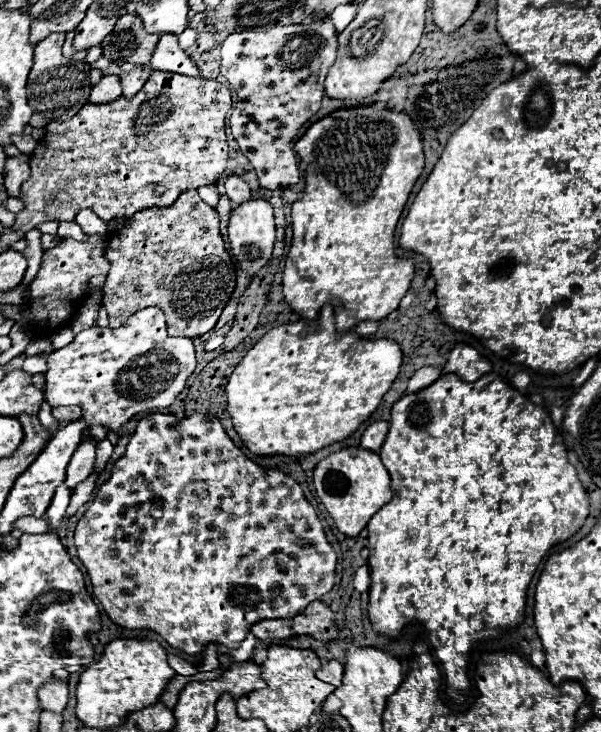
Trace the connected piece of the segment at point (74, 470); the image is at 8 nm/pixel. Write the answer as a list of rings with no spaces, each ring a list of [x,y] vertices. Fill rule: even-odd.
[[[88,434],[86,440],[80,442],[80,446],[76,448],[70,464],[68,464],[68,474],[66,474],[66,484],[70,488],[74,488],[78,482],[82,482],[84,478],[88,478],[94,470],[94,462],[96,462],[96,440]]]

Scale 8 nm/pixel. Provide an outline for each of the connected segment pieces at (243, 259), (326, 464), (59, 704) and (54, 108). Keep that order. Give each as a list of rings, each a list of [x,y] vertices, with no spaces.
[[[252,198],[248,202],[242,202],[240,206],[232,208],[230,220],[228,220],[228,238],[232,256],[238,260],[240,268],[244,272],[256,274],[266,262],[270,260],[274,240],[276,240],[276,228],[274,228],[274,210],[264,198]]]
[[[344,448],[318,462],[314,470],[314,488],[336,528],[350,538],[358,536],[366,528],[368,520],[384,506],[384,502],[392,498],[390,474],[380,456],[362,448]]]
[[[52,678],[52,682],[46,682],[40,688],[38,696],[40,696],[40,702],[42,702],[44,710],[62,712],[68,704],[68,680]]]
[[[56,32],[44,38],[34,48],[34,66],[28,76],[28,102],[32,108],[30,126],[32,128],[44,128],[50,120],[68,120],[74,116],[86,102],[92,90],[90,82],[90,68],[84,62],[72,62],[64,58],[62,44],[66,40],[66,34]]]

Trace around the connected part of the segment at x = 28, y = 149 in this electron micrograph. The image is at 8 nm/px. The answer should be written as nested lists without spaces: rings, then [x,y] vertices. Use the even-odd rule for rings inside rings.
[[[18,134],[10,140],[10,144],[14,144],[22,154],[32,154],[34,148],[36,148],[36,140],[30,136],[30,134]]]

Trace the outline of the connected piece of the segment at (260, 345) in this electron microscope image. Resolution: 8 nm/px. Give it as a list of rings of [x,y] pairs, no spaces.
[[[326,304],[312,326],[308,326],[306,320],[282,324],[266,332],[252,346],[226,382],[226,412],[232,418],[234,430],[252,454],[284,454],[288,458],[308,456],[354,434],[378,408],[382,396],[396,380],[400,364],[402,352],[392,340],[366,340],[358,338],[354,332],[338,334],[334,326],[334,308]]]

